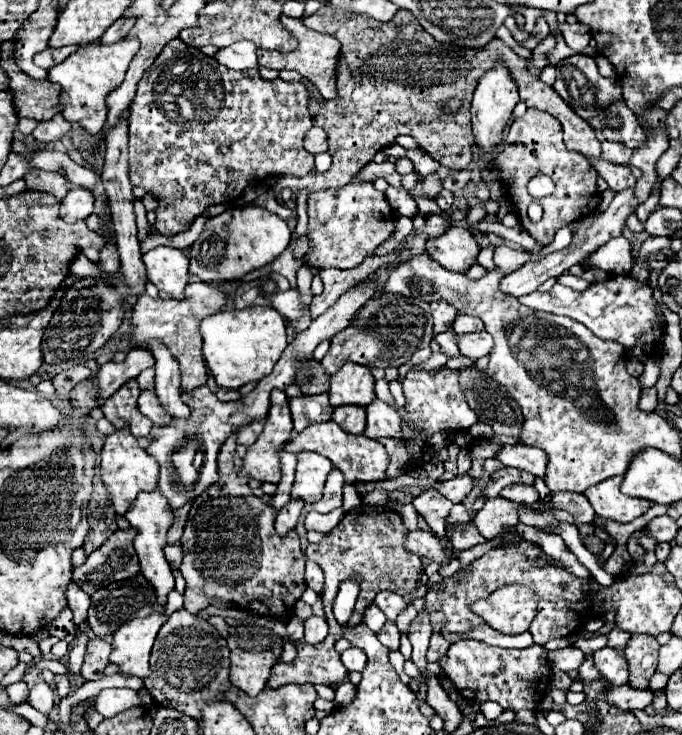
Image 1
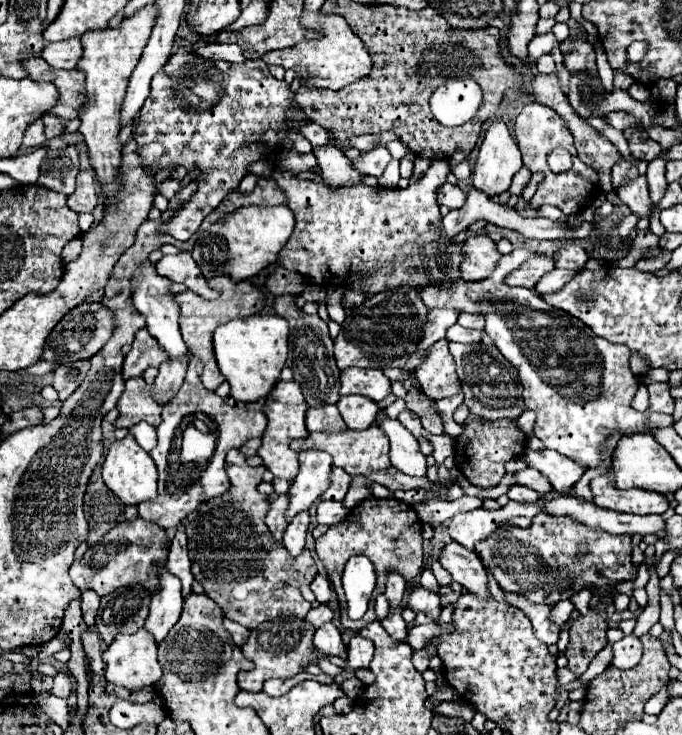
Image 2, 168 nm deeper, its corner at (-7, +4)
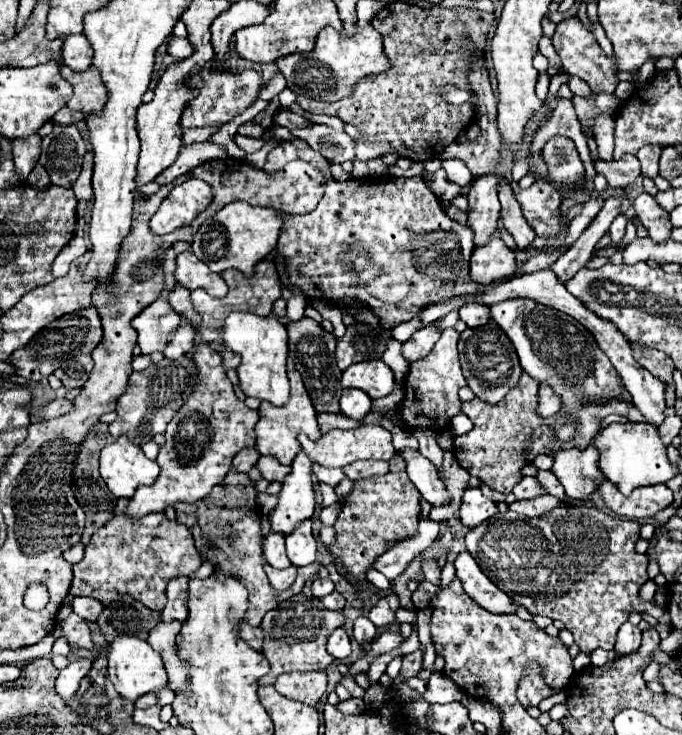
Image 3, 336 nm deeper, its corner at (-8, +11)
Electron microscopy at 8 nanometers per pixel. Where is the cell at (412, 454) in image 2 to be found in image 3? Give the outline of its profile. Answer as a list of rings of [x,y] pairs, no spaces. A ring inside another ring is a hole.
[[[403,447],[399,451],[399,455],[405,459],[407,475],[413,481],[413,485],[419,489],[419,493],[423,495],[425,501],[429,501],[431,505],[451,503],[451,497],[445,491],[445,485],[439,479],[439,473],[437,473],[435,465],[427,457],[423,457],[419,449]]]

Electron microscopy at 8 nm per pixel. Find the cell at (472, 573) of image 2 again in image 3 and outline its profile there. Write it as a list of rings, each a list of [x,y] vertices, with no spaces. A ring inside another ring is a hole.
[[[463,549],[461,553],[457,553],[455,561],[453,561],[455,569],[457,569],[457,577],[463,583],[463,589],[467,591],[467,595],[479,603],[483,609],[491,611],[491,613],[515,613],[517,605],[511,601],[511,597],[507,597],[477,565],[477,561],[471,557],[471,553],[467,549]]]

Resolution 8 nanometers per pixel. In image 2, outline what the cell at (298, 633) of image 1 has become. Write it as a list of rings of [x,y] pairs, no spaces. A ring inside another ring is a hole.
[[[320,604],[320,606],[316,606],[316,608],[312,608],[312,610],[308,612],[306,622],[308,622],[308,624],[312,624],[312,626],[316,626],[316,628],[320,628],[322,624],[330,622],[332,618],[334,618],[332,608],[330,608],[330,606],[326,606],[326,604]]]

